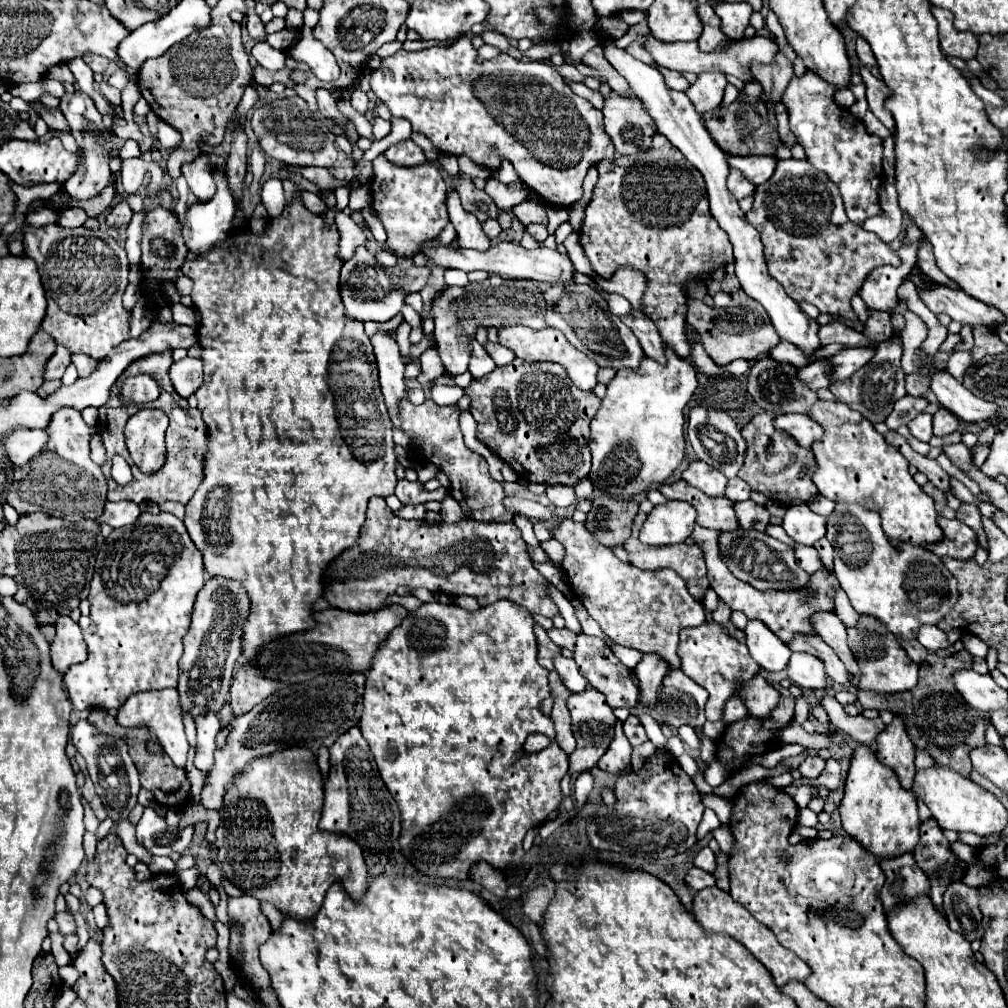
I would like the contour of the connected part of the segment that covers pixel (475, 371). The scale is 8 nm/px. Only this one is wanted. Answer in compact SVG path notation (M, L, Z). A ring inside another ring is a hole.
M472 341L472 359L470 359L470 373L474 379L480 379L488 375L494 369L494 361L490 355L484 351L484 347L478 341Z

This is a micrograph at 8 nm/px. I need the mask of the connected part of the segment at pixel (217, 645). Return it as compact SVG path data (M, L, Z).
M222 577L208 579L196 597L192 625L184 637L184 653L180 657L180 677L176 687L182 711L188 711L194 719L206 713L218 713L228 703L228 689L234 677L236 659L240 657L240 635L246 613L246 591L238 583Z

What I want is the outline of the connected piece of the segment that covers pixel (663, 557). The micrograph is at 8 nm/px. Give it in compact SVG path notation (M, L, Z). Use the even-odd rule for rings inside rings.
M638 513L636 519L634 519L634 525L632 525L632 537L630 541L626 541L626 553L628 553L628 559L632 565L644 569L644 571L656 571L656 569L664 569L664 567L670 567L674 569L688 585L688 591L690 595L696 599L696 601L702 601L704 595L706 595L706 589L708 589L708 577L706 577L706 563L704 563L704 553L700 549L700 545L670 545L670 547L648 547L648 545L642 545L640 539L638 539L638 531L644 523L646 515L644 513Z

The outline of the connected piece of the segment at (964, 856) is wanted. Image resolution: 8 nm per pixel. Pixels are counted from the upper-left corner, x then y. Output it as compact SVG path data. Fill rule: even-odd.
M962 841L952 843L950 847L954 847L954 853L958 853L958 857L960 857L964 863L974 863L974 861L978 859L978 851L976 851L974 847L962 843Z

